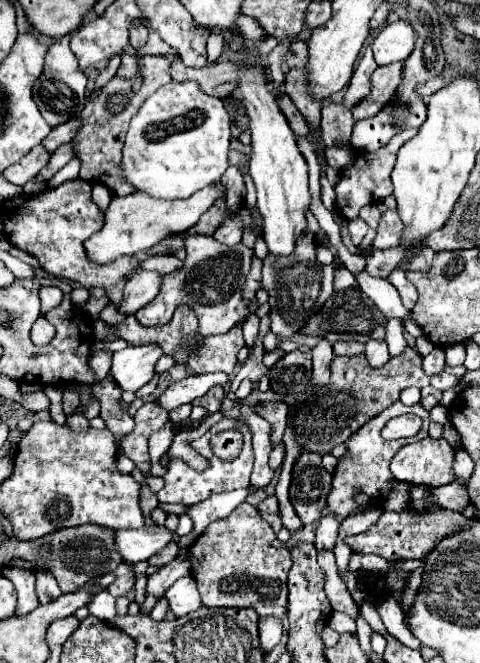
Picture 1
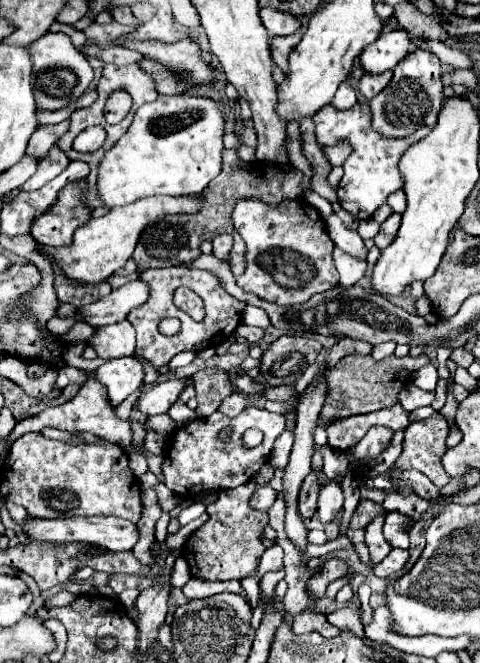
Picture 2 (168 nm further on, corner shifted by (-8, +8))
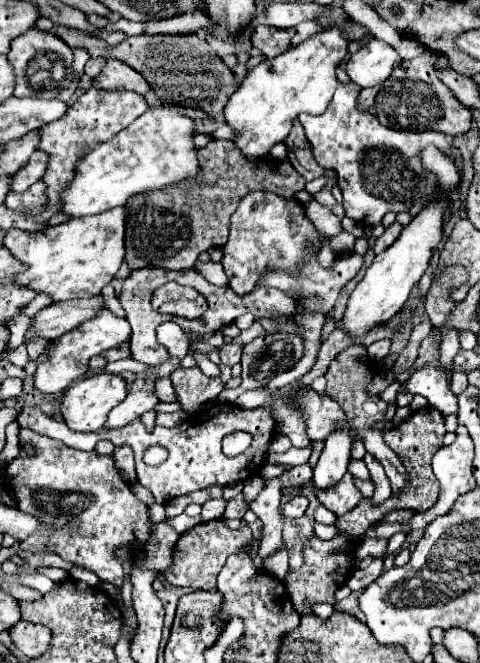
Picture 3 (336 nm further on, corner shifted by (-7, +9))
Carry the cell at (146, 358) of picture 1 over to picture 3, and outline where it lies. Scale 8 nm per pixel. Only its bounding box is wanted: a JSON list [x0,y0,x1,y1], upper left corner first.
[62,373,128,431]

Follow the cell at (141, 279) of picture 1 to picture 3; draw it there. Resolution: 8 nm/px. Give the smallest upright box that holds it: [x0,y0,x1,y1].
[26,295,104,341]

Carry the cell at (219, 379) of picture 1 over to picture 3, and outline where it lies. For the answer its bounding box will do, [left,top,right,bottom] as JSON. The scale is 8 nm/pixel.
[104,391,160,429]

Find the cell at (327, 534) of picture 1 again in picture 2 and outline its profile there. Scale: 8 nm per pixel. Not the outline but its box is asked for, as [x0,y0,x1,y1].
[319,480,343,524]

